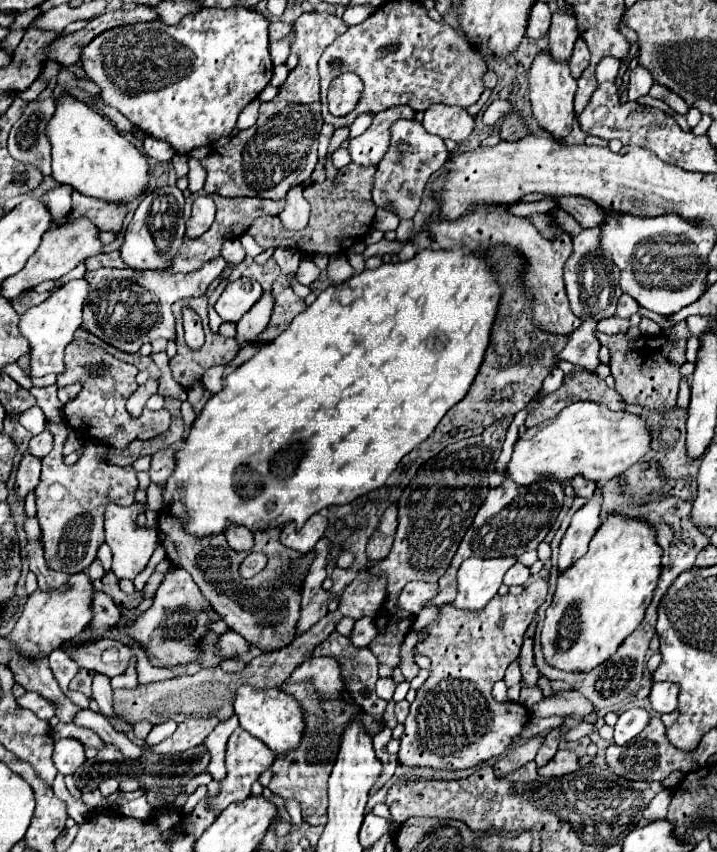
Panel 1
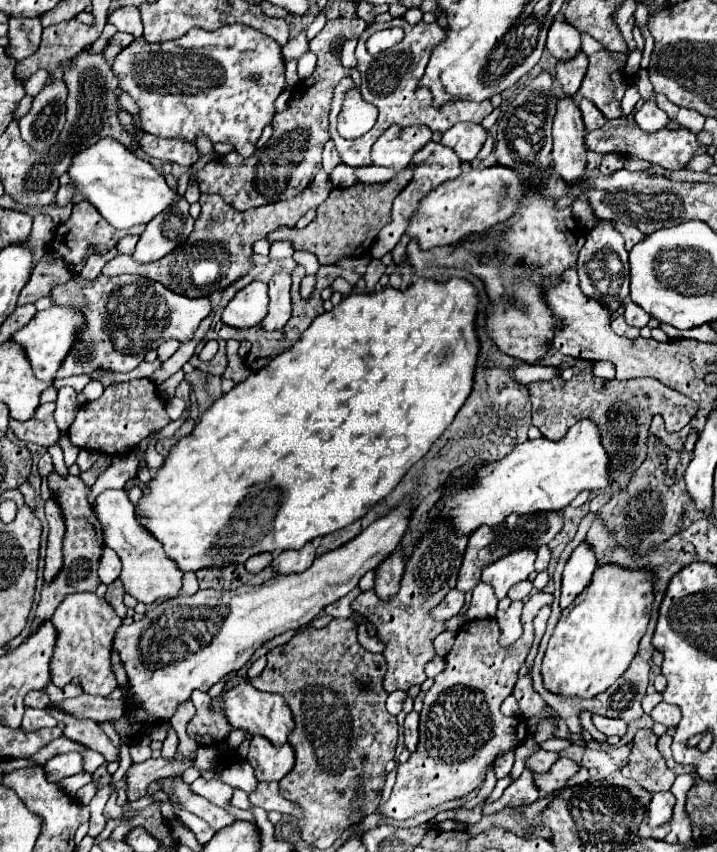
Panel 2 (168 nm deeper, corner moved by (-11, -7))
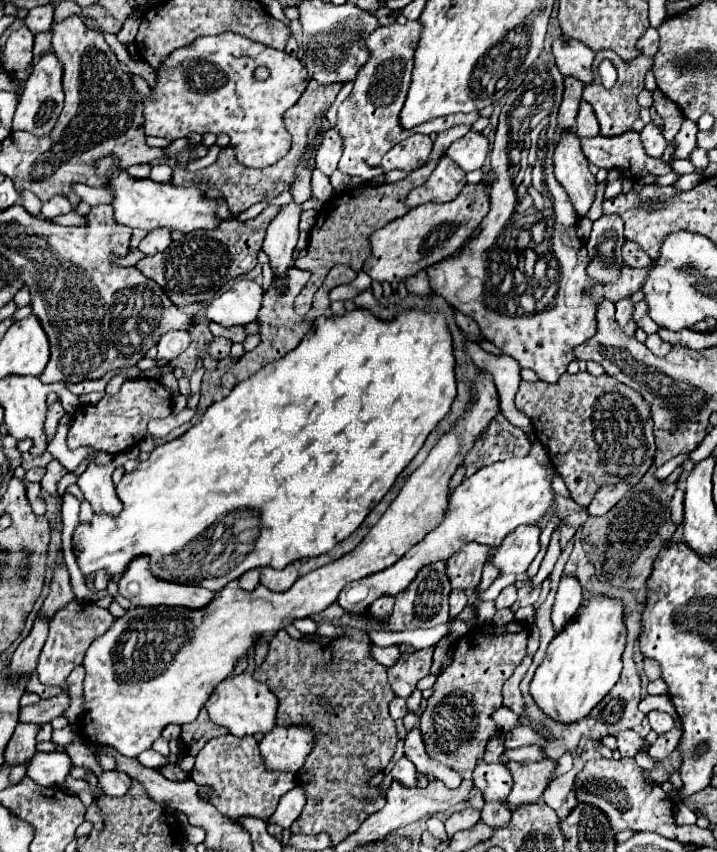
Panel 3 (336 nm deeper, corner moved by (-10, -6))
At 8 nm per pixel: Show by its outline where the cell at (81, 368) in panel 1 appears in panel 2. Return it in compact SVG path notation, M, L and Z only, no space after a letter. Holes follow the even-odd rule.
M144 377L110 385L98 401L84 403L78 409L76 421L68 429L68 439L78 449L90 449L104 455L124 455L146 439L148 433L162 429L168 423L170 417L166 415L166 401L160 397L156 385Z

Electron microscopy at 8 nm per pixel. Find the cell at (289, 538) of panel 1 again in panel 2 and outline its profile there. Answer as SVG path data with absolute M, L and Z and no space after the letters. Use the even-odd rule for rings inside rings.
M306 543L298 551L282 551L278 557L274 557L272 569L274 569L274 573L280 573L280 575L302 573L302 571L306 571L312 565L314 557L316 557L314 545Z

